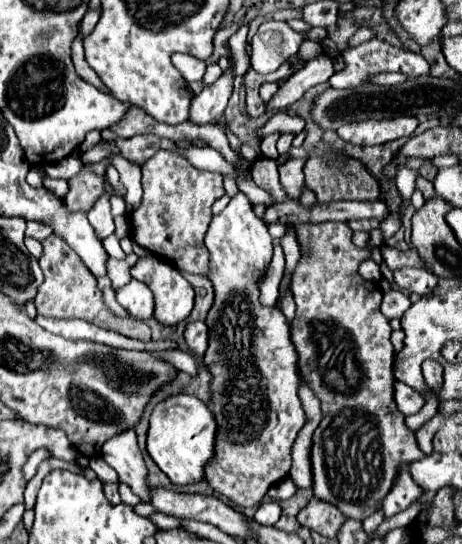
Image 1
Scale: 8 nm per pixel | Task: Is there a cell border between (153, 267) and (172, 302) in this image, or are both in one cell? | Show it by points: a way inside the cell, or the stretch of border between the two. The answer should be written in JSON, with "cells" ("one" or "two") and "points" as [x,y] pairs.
{"cells":"one","points":[[168,300]]}

